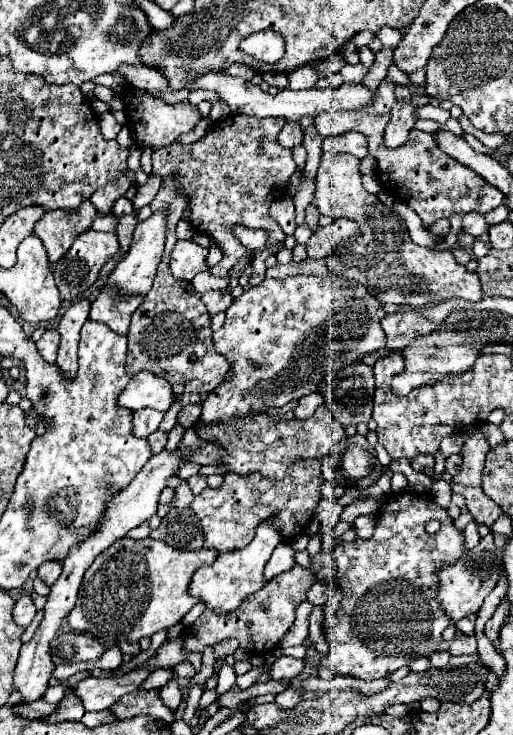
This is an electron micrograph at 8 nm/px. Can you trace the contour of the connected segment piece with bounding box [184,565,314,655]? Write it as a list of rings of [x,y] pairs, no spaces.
[[[294,565],[294,569],[276,575],[266,581],[260,591],[248,595],[232,615],[212,615],[212,611],[204,611],[184,633],[184,651],[186,653],[202,653],[206,647],[220,643],[222,639],[238,639],[240,649],[250,655],[270,653],[278,647],[284,633],[292,627],[296,619],[296,605],[306,599],[306,593],[314,581],[314,573],[310,569],[302,569]]]

